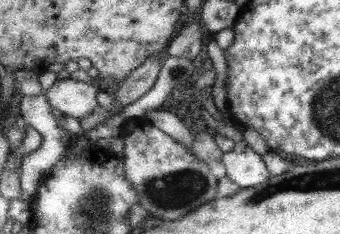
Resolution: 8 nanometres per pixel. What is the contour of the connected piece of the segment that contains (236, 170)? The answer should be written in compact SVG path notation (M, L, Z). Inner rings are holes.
M245 141L236 143L230 152L224 153L222 163L227 177L240 188L263 185L274 175L268 168L266 156L255 153Z

